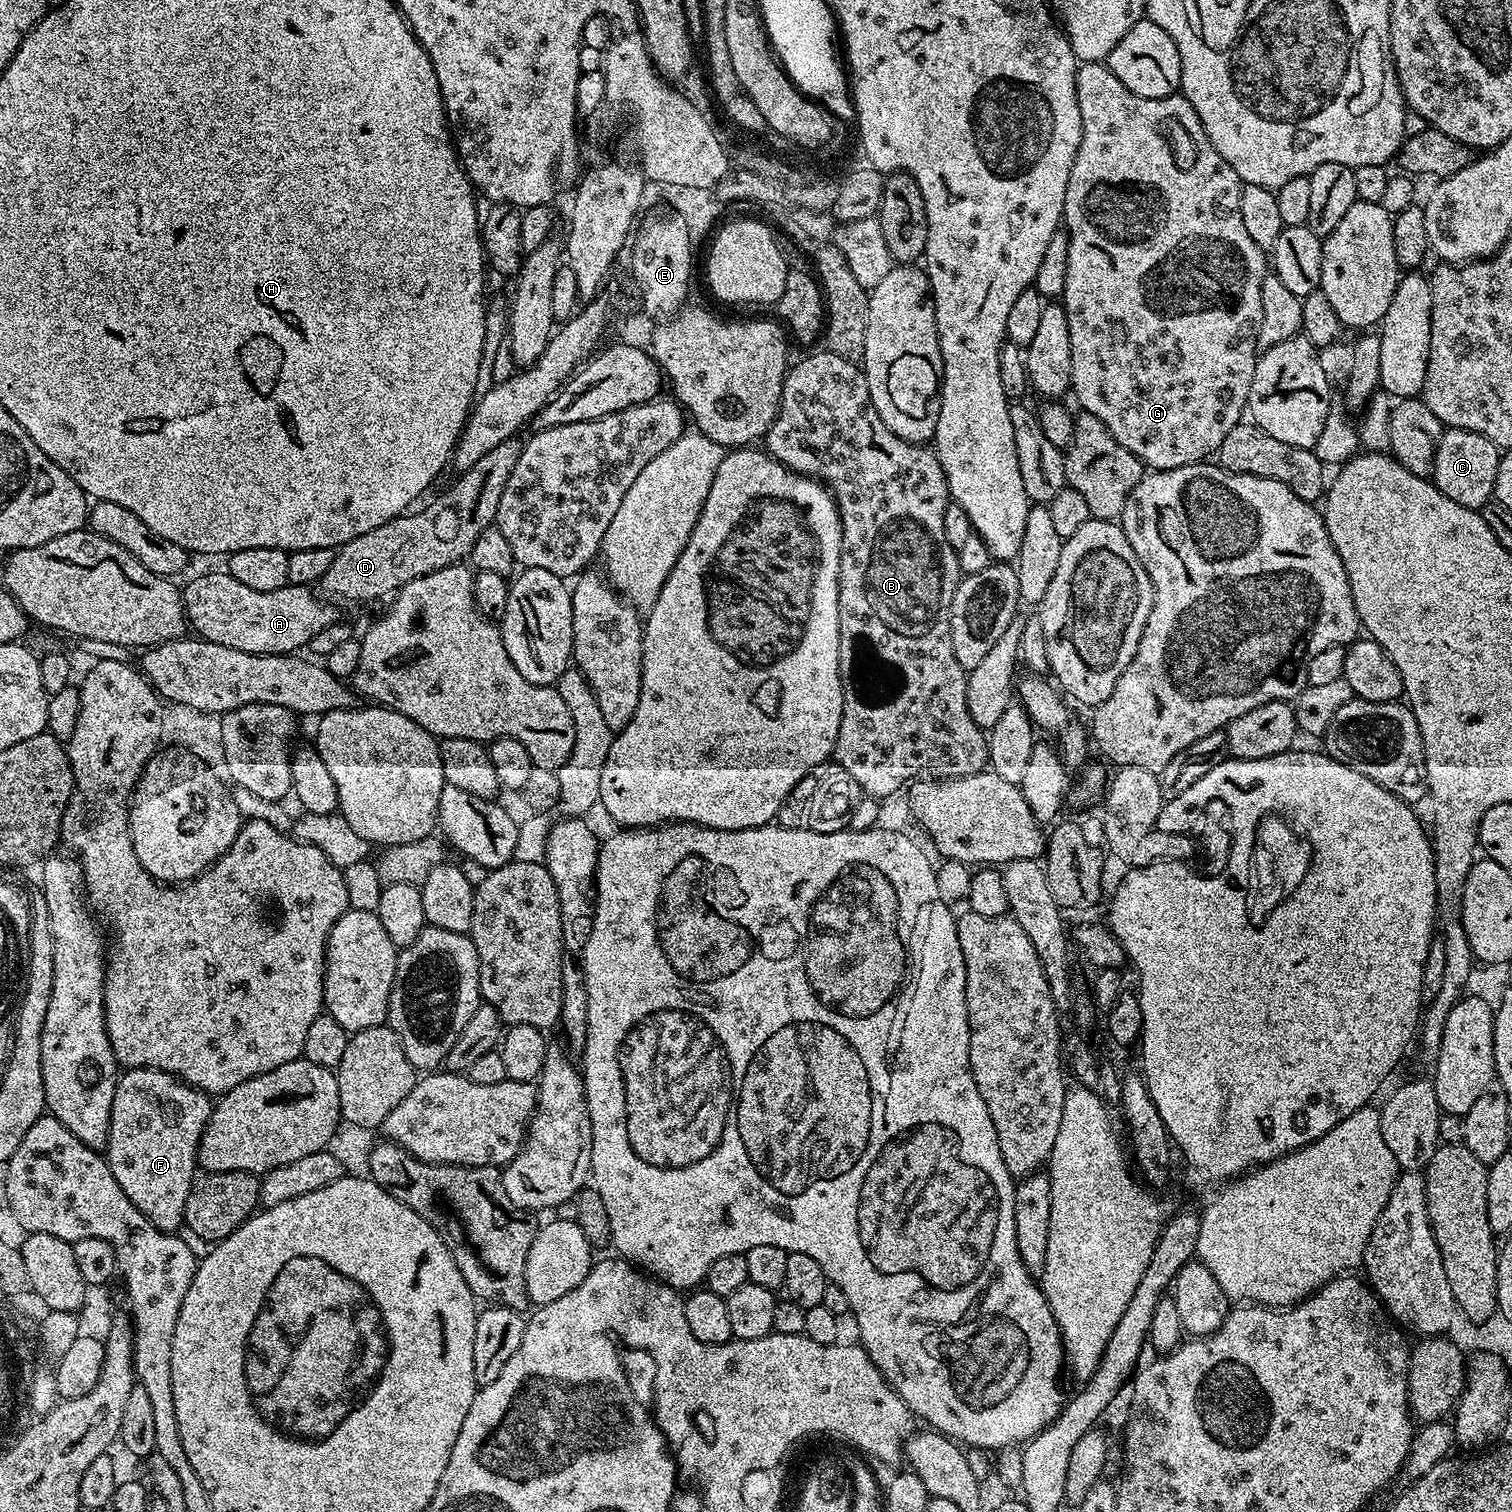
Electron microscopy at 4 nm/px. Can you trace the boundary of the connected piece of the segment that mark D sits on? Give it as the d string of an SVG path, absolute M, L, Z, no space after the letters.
M513 438L494 446L470 470L459 473L457 480L441 496L437 495L422 514L395 516L390 522L341 545L322 586L348 600L376 600L399 591L414 578L467 559L479 534L493 527L502 490L506 490L506 482L510 482L510 474L514 474L514 466L524 449L524 444L518 441Z

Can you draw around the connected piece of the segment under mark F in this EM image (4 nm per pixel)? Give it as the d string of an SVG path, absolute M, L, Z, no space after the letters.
M128 1068L127 1071L119 1077L116 1086L116 1101L112 1107L112 1131L110 1133L111 1139L116 1140L116 1144L120 1147L120 1156L124 1160L111 1161L112 1171L115 1172L116 1177L120 1179L121 1184L124 1185L125 1192L135 1200L138 1207L148 1215L149 1220L156 1225L157 1228L165 1230L176 1230L180 1223L183 1222L184 1216L186 1220L186 1213L190 1208L190 1201L194 1191L194 1175L192 1171L198 1168L198 1153L200 1151L200 1140L204 1134L204 1129L208 1127L214 1109L213 1101L209 1093L203 1092L198 1088L193 1088L191 1084L185 1083L183 1080L177 1078L171 1072L163 1072L160 1068Z

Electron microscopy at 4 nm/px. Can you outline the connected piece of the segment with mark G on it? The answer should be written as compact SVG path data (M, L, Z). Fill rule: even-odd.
M1084 62L1076 70L1076 97L1078 98L1078 110L1082 118L1082 142L1078 146L1074 166L1070 170L1070 178L1066 186L1066 198L1064 199L1064 215L1062 217L1063 227L1068 233L1068 265L1066 266L1066 286L1064 287L1062 303L1068 329L1070 330L1071 391L1073 393L1076 391L1076 396L1080 399L1081 404L1079 407L1085 412L1094 414L1094 418L1101 420L1106 426L1106 430L1110 430L1114 439L1122 446L1126 446L1126 450L1134 453L1149 469L1165 472L1166 470L1174 470L1178 466L1201 463L1205 458L1211 457L1208 456L1211 452L1212 455L1219 453L1222 438L1226 438L1226 434L1230 434L1230 430L1234 430L1234 426L1241 423L1240 411L1243 413L1248 407L1250 382L1254 378L1254 370L1258 359L1256 335L1262 322L1262 278L1266 274L1266 252L1265 249L1259 248L1250 239L1250 234L1246 234L1246 226L1242 223L1242 214L1238 210L1238 198L1242 187L1240 175L1234 170L1234 166L1230 166L1230 162L1226 162L1222 158L1222 154L1218 154L1218 150L1214 150L1214 146L1194 110L1194 106L1190 106L1190 102L1182 94L1173 94L1166 98L1142 98L1138 94L1126 90L1126 86L1122 86L1122 82L1118 82L1116 75L1103 63Z

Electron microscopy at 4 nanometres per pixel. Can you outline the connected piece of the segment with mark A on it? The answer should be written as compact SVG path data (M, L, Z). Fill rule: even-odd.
M215 570L202 577L189 579L188 589L183 589L184 608L187 621L196 627L195 635L201 640L209 640L218 646L230 646L234 650L242 650L250 654L266 656L269 654L296 654L300 647L308 646L311 640L322 630L337 623L336 608L328 600L312 593L311 587L303 584L289 584L286 588L270 590L250 590L238 578L234 578L227 570Z

